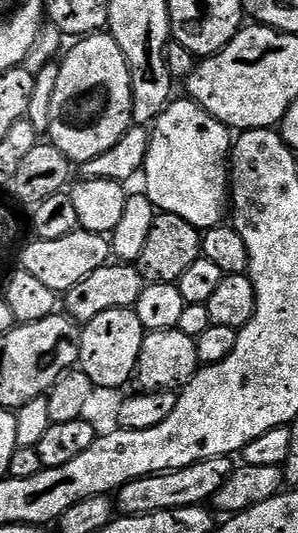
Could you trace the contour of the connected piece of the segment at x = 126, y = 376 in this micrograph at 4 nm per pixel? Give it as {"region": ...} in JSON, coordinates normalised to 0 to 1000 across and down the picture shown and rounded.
{"region":[[[362,580],[362,587],[309,595],[309,602],[275,614],[262,689],[315,717],[319,728],[359,726],[383,734],[450,711],[450,694],[487,630],[470,595],[446,580]]]}

